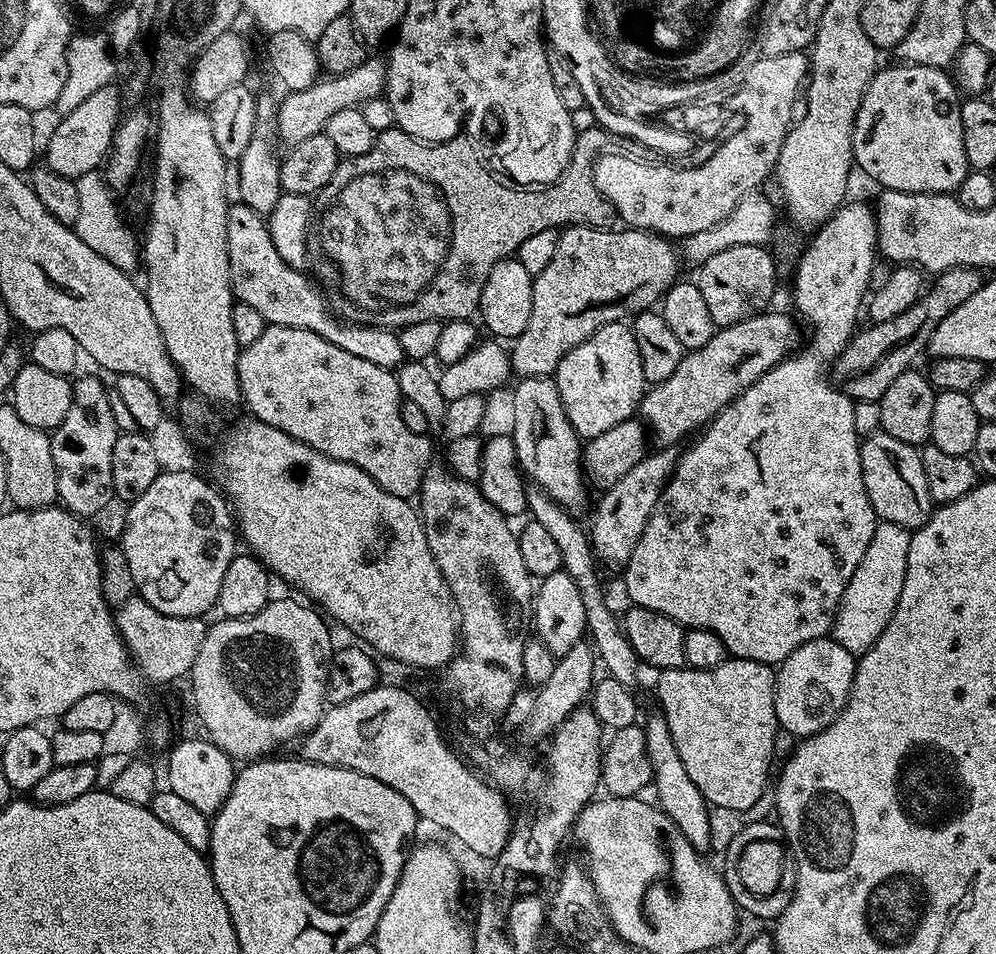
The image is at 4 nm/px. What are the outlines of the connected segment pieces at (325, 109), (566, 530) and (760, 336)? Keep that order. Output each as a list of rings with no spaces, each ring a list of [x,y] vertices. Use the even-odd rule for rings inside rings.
[[[366,58],[352,70],[346,70],[337,76],[328,74],[317,79],[316,83],[306,86],[306,90],[288,92],[285,100],[279,101],[276,109],[276,127],[279,139],[285,140],[285,145],[291,146],[310,138],[314,134],[323,132],[326,122],[338,110],[364,106],[367,100],[378,97],[384,90],[384,70],[386,64],[383,59],[372,60]]]
[[[528,488],[527,515],[538,522],[538,526],[554,537],[558,542],[558,551],[562,554],[562,570],[570,578],[574,578],[574,586],[578,586],[578,594],[582,594],[582,606],[586,606],[586,632],[594,641],[594,652],[607,675],[614,677],[622,686],[635,689],[636,671],[642,668],[642,662],[636,656],[636,651],[624,637],[624,629],[618,616],[612,613],[608,600],[604,597],[604,588],[600,585],[600,576],[596,573],[598,562],[592,553],[592,541],[589,533],[575,520],[573,513],[561,507],[540,488]]]
[[[765,310],[742,322],[717,330],[710,338],[710,342],[706,342],[706,346],[685,351],[682,362],[678,362],[674,374],[670,374],[666,382],[658,382],[645,391],[644,397],[640,400],[638,416],[650,429],[657,445],[679,445],[681,443],[679,440],[683,436],[691,437],[697,430],[703,429],[730,401],[737,400],[749,386],[758,382],[762,374],[766,374],[771,368],[788,359],[790,353],[797,347],[797,321],[795,319],[792,321],[784,312],[772,311]]]

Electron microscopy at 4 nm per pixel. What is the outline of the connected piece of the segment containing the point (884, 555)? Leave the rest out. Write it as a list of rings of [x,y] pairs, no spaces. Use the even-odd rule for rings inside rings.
[[[877,523],[874,538],[870,538],[870,546],[866,546],[866,554],[862,554],[862,562],[858,562],[858,570],[854,570],[842,594],[836,607],[836,621],[832,623],[831,639],[846,646],[846,650],[854,654],[869,652],[874,642],[878,642],[882,630],[886,630],[898,606],[898,598],[902,598],[902,582],[906,582],[906,558],[910,554],[911,541],[909,529],[897,524]]]

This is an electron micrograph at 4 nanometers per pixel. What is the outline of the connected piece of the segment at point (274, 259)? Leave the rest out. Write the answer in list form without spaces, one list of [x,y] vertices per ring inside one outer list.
[[[242,202],[233,203],[228,210],[227,258],[230,259],[233,297],[257,308],[268,324],[310,330],[350,354],[389,370],[398,368],[404,362],[406,357],[395,331],[376,325],[341,324],[328,309],[325,293],[319,285],[310,276],[308,278],[298,272],[300,270],[297,267],[285,262],[278,254],[270,238],[267,219]]]

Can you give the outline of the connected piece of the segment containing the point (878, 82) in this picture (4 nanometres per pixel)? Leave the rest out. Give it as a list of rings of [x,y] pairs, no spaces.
[[[903,62],[893,63],[893,68],[881,67],[876,75],[872,77],[868,88],[864,91],[864,97],[860,100],[860,109],[854,122],[852,131],[852,159],[855,167],[860,168],[872,180],[877,180],[884,190],[894,192],[947,192],[955,193],[958,186],[962,186],[962,178],[970,171],[968,159],[966,158],[966,146],[962,142],[962,118],[960,117],[961,97],[956,97],[958,93],[957,85],[953,77],[945,69],[935,68],[934,66],[922,66],[921,64],[906,64]]]

